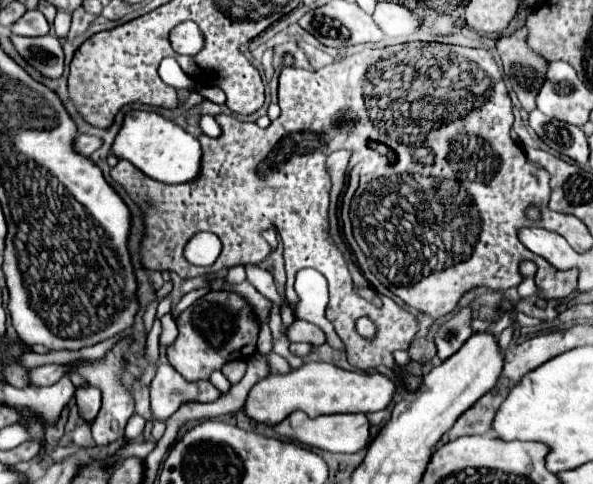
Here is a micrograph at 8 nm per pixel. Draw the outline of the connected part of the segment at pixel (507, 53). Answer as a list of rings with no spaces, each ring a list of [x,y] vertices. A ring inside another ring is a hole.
[[[524,28],[514,32],[514,36],[500,36],[496,40],[496,50],[504,66],[504,76],[518,94],[520,104],[524,110],[532,112],[536,108],[534,96],[544,80],[546,60],[526,46]]]

